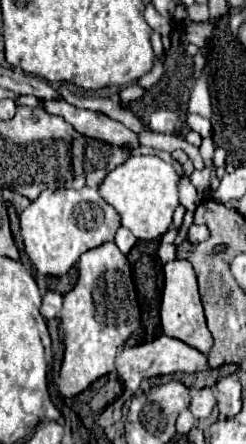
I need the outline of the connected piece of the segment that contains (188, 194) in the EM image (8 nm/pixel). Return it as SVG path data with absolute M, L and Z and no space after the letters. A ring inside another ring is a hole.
M180 175L180 179L178 179L178 197L180 197L180 203L188 211L194 211L198 207L198 203L200 203L196 189L194 189L194 185L190 183L190 179L186 175Z

